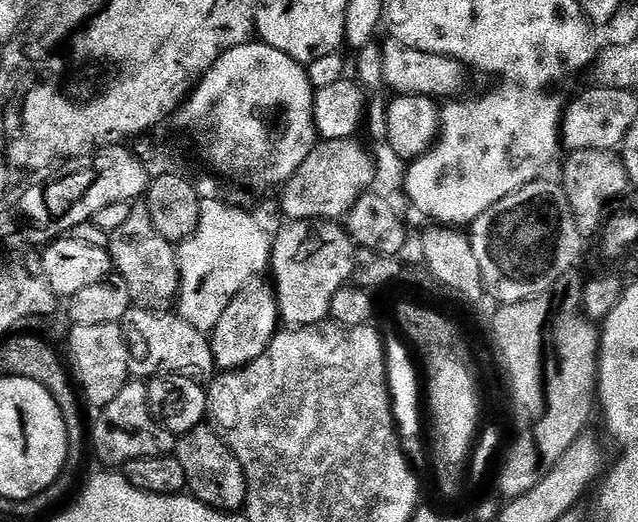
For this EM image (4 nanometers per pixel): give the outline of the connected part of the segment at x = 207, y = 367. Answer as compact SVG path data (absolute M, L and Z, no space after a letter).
M135 306L128 314L124 314L121 326L122 331L126 333L126 341L130 344L130 370L135 377L192 374L199 382L210 382L215 379L211 337L196 330L196 326L192 326L181 316L169 311L149 312L146 308Z

